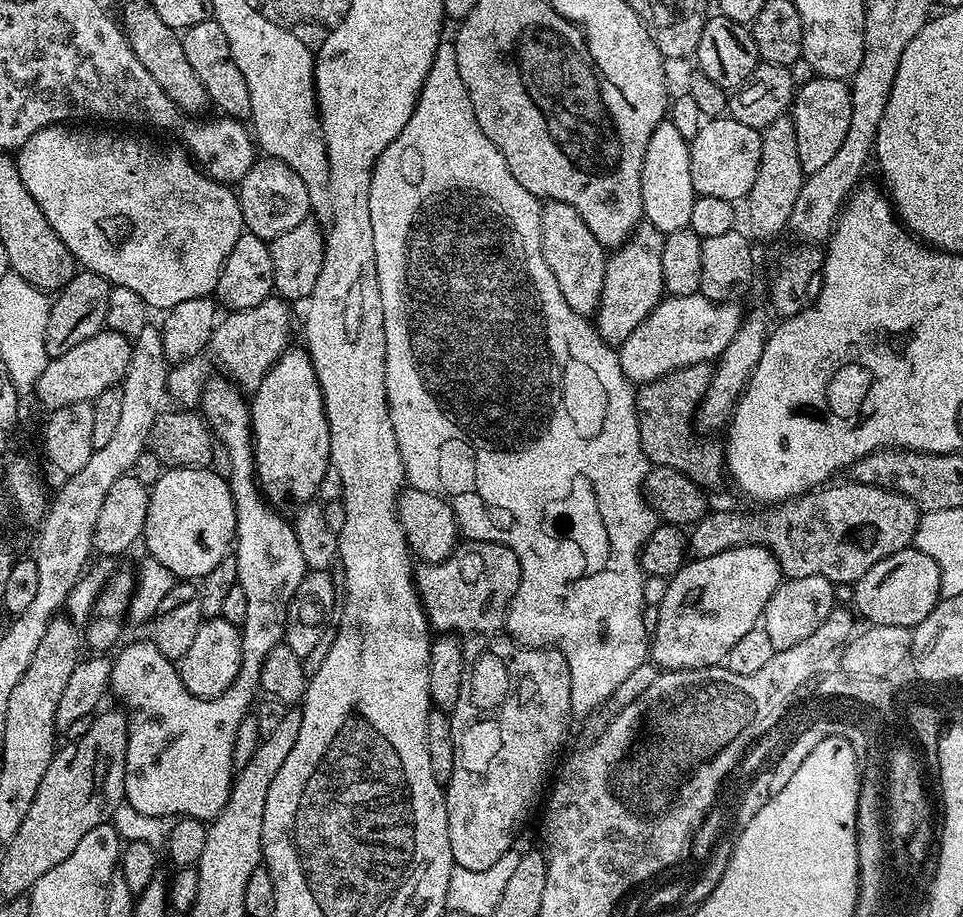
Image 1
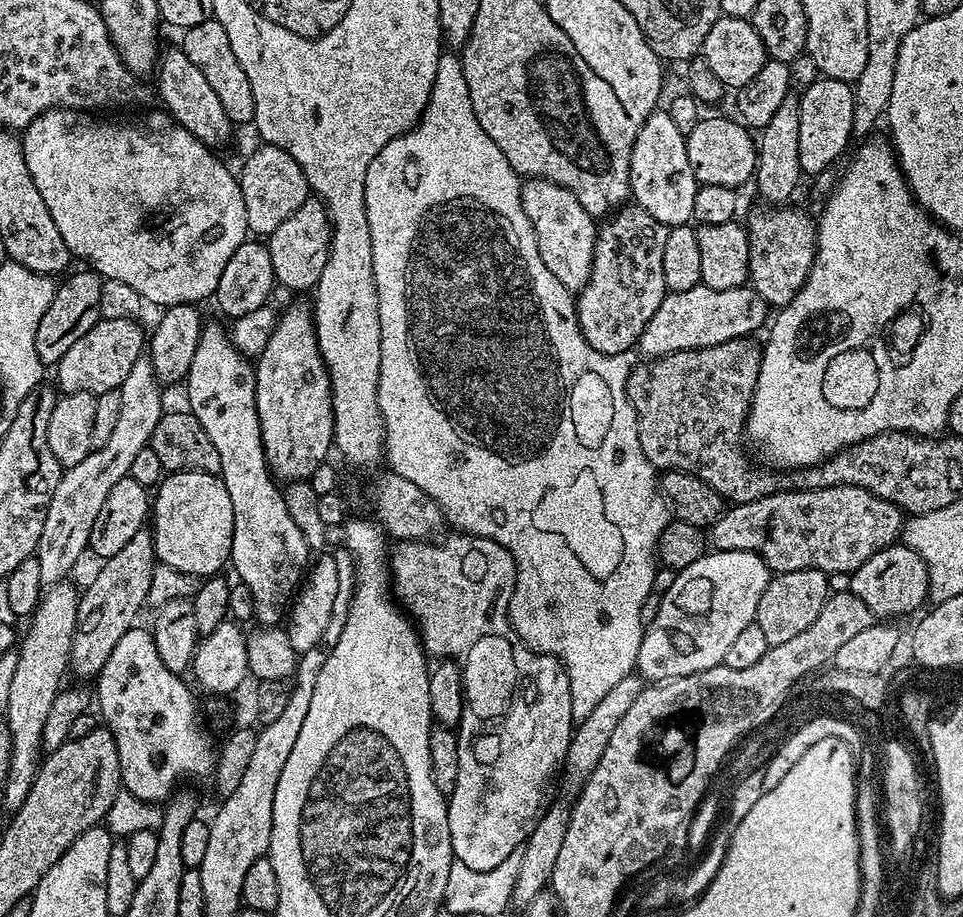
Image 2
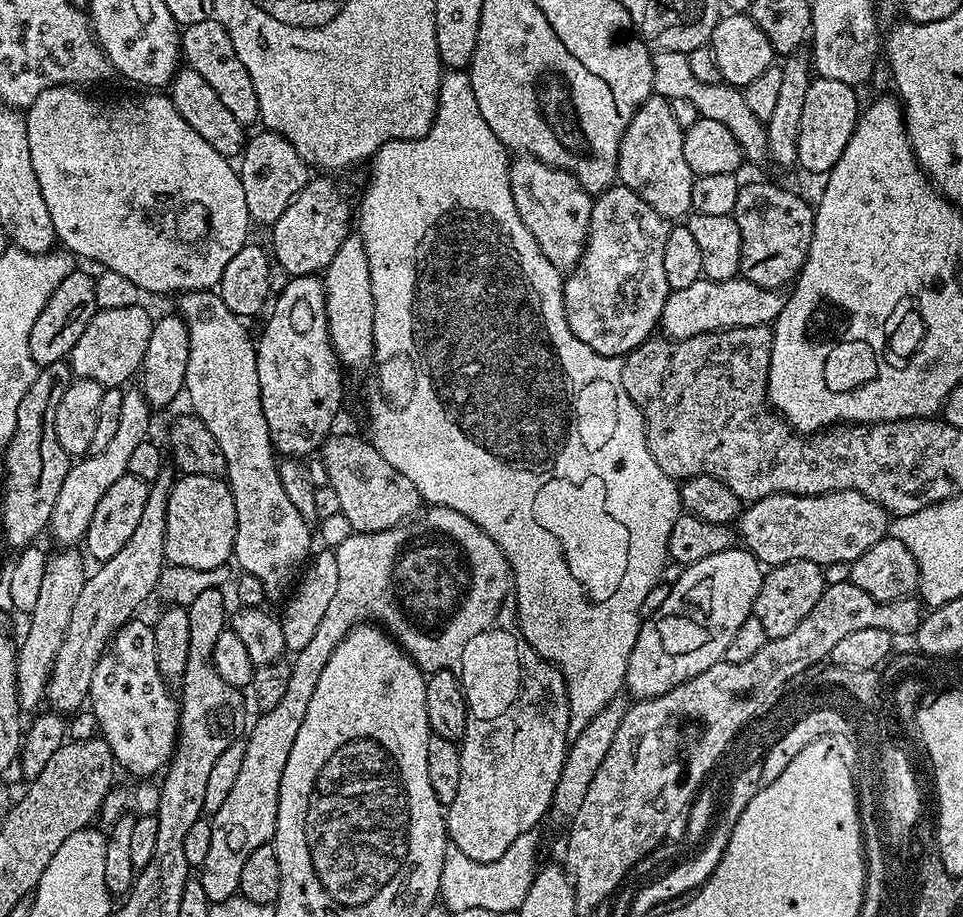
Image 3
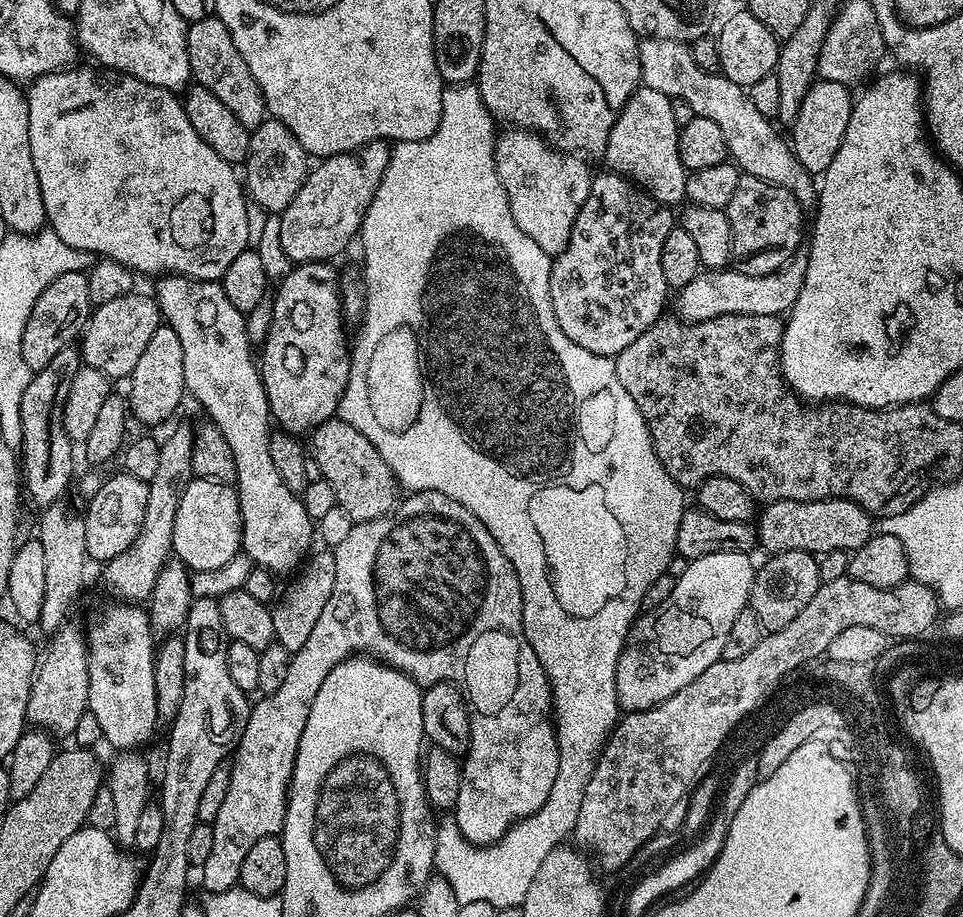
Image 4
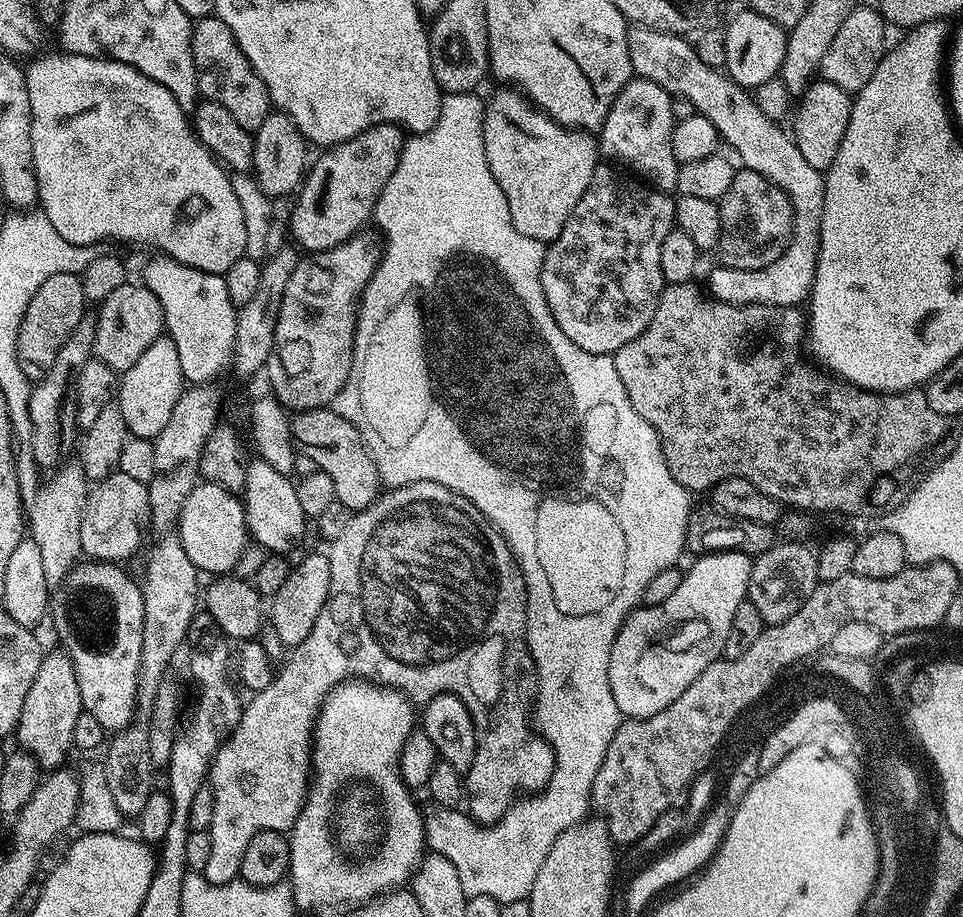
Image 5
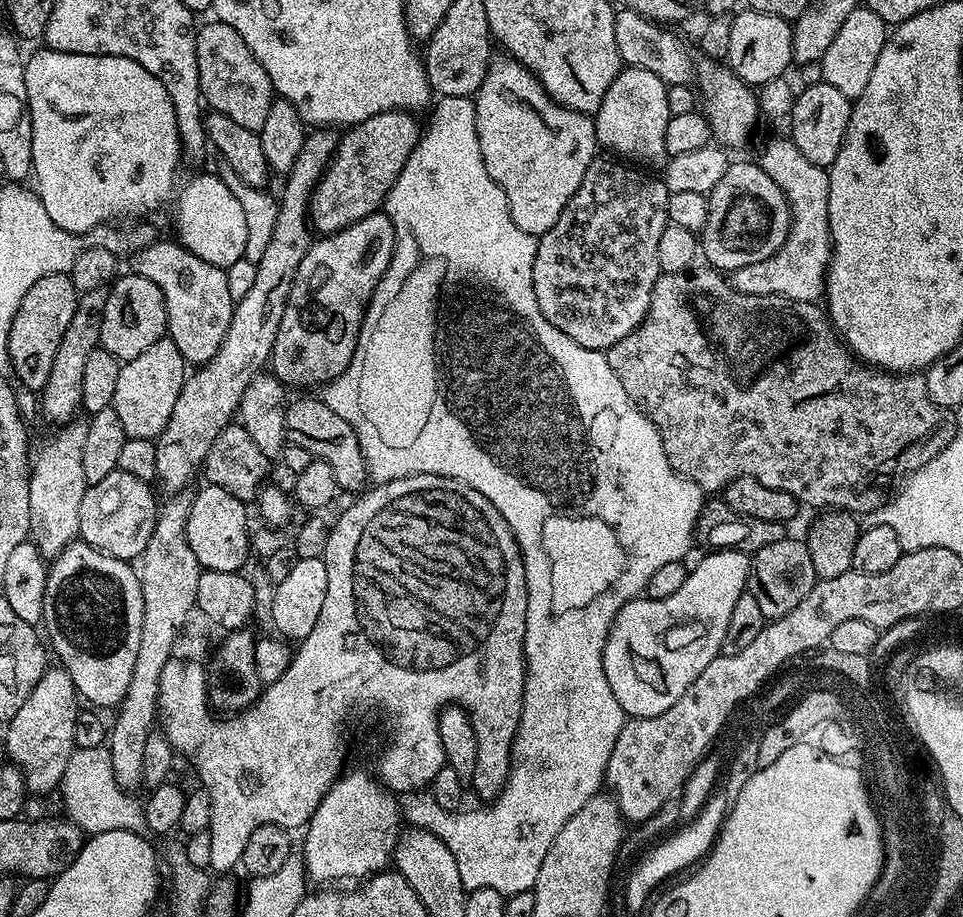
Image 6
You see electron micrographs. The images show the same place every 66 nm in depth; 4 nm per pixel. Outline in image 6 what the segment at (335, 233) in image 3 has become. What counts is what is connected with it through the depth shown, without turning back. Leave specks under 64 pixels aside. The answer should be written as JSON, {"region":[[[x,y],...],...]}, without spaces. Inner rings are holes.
{"region":[[[403,110],[374,114],[374,118],[366,118],[361,124],[351,125],[345,131],[348,133],[339,137],[336,153],[332,155],[332,162],[324,171],[324,175],[320,177],[316,191],[312,194],[310,224],[317,233],[337,232],[383,209],[388,191],[392,189],[394,182],[398,182],[398,174],[402,174],[402,166],[406,166],[410,154],[420,141],[422,124],[419,124],[416,119],[413,113]]]}

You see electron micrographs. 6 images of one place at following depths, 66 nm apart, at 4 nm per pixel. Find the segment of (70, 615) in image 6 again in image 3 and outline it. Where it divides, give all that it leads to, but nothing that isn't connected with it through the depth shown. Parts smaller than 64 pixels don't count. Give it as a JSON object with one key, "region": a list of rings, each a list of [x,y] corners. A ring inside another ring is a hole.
{"region":[[[140,618],[126,621],[110,641],[110,647],[94,666],[94,678],[88,691],[90,711],[96,716],[99,735],[112,751],[112,759],[136,778],[152,778],[156,771],[167,769],[176,748],[176,733],[180,730],[180,706],[175,695],[168,693],[169,685],[159,673],[154,656],[154,634],[151,623],[143,624]]]}

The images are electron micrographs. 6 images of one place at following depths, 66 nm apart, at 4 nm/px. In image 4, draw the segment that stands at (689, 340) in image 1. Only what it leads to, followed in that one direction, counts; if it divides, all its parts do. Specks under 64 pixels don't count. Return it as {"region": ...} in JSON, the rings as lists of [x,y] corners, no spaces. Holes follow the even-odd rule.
{"region":[[[797,254],[787,260],[777,272],[771,272],[765,276],[751,276],[735,270],[702,270],[696,275],[694,282],[679,289],[677,296],[680,297],[676,300],[677,310],[675,311],[679,319],[689,324],[701,324],[703,320],[713,320],[726,314],[770,314],[783,317],[794,306],[798,294],[802,294],[802,282],[806,278],[807,265],[807,255]]]}

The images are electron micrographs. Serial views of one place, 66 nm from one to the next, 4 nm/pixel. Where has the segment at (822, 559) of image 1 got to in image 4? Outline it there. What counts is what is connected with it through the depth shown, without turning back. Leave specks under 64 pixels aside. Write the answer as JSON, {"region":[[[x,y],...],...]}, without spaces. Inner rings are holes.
{"region":[[[844,498],[806,502],[773,500],[763,505],[754,527],[759,547],[764,547],[765,553],[768,554],[786,550],[802,550],[813,554],[834,551],[851,554],[859,550],[874,535],[872,520],[873,517],[862,506]]]}

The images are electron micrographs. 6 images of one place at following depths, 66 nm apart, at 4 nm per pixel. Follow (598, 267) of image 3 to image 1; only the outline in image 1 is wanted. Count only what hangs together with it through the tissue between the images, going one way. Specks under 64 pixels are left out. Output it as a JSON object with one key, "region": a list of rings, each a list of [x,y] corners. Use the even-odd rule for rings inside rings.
{"region":[[[642,222],[631,236],[605,259],[600,305],[594,313],[596,333],[605,344],[619,346],[638,330],[638,326],[660,305],[665,295],[662,282],[662,246],[665,233],[650,223]]]}

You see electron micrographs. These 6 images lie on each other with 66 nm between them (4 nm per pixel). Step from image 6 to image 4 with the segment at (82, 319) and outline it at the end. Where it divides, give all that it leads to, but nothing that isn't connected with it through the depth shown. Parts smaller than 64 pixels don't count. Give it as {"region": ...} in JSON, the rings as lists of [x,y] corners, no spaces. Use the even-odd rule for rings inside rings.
{"region":[[[63,348],[42,370],[34,373],[26,394],[22,394],[22,450],[18,454],[18,467],[22,477],[22,492],[26,500],[43,510],[61,499],[72,480],[72,439],[62,426],[62,414],[66,394],[70,394],[70,382],[82,367],[80,349]]]}

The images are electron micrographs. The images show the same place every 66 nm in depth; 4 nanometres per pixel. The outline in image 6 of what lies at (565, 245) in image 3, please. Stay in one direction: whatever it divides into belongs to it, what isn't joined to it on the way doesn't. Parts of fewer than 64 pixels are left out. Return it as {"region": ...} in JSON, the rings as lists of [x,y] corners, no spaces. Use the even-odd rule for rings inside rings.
{"region":[[[500,54],[493,59],[488,66],[488,73],[482,82],[480,91],[475,93],[476,101],[476,129],[478,130],[478,146],[482,150],[482,158],[486,166],[486,174],[490,174],[490,178],[494,178],[494,182],[498,182],[498,186],[502,190],[502,194],[506,194],[506,202],[508,203],[508,213],[510,218],[514,218],[514,226],[518,226],[518,230],[526,230],[526,234],[534,237],[542,237],[550,230],[550,226],[554,226],[554,222],[558,222],[558,214],[562,214],[562,210],[570,202],[570,198],[574,198],[574,194],[578,190],[578,186],[582,186],[582,178],[586,178],[586,170],[590,170],[592,161],[597,159],[598,145],[596,143],[596,121],[591,115],[575,112],[569,108],[564,108],[561,104],[557,104],[555,100],[549,96],[547,90],[540,84],[538,77],[533,74],[525,64],[520,64],[513,60],[507,54]]]}

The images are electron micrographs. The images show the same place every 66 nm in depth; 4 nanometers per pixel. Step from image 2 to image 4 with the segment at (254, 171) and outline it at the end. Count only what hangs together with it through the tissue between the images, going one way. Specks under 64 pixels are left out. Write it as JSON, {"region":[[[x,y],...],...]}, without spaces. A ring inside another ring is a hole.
{"region":[[[266,118],[257,128],[251,129],[248,157],[242,165],[242,183],[251,203],[257,204],[269,214],[279,214],[302,190],[302,182],[310,171],[308,151],[282,126],[282,122]]]}

